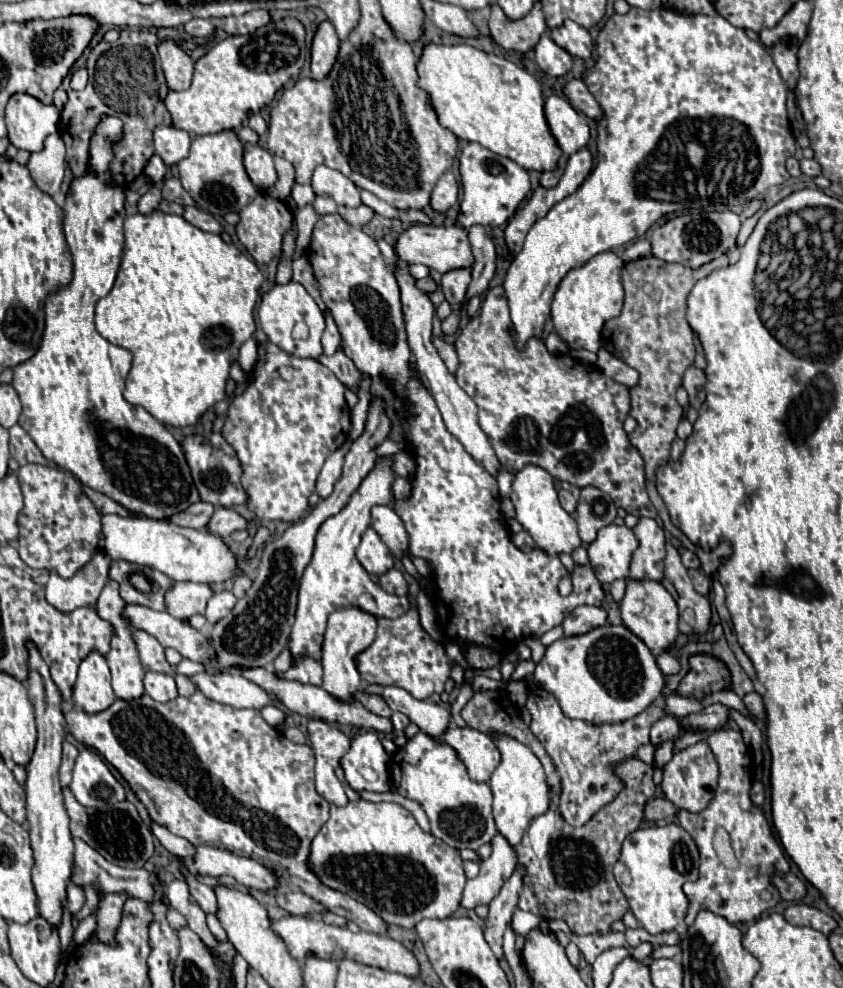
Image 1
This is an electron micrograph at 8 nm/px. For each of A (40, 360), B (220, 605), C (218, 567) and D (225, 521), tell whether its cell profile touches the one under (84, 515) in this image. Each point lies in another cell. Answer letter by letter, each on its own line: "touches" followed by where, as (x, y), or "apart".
A: touches (68, 471)
B: apart
C: touches (102, 534)
D: apart

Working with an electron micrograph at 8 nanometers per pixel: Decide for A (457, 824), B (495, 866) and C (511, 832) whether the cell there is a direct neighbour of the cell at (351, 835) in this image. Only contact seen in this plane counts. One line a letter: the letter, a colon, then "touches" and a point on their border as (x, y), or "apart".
A: touches (443, 841)
B: touches (462, 894)
C: apart

